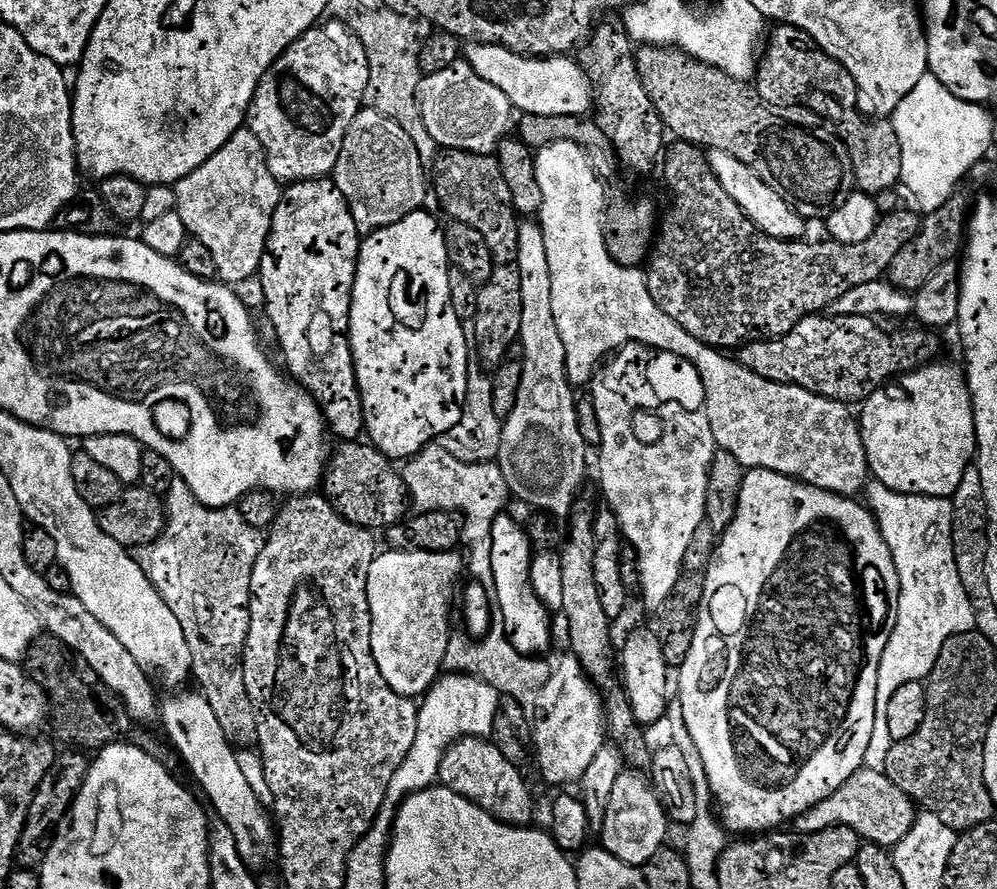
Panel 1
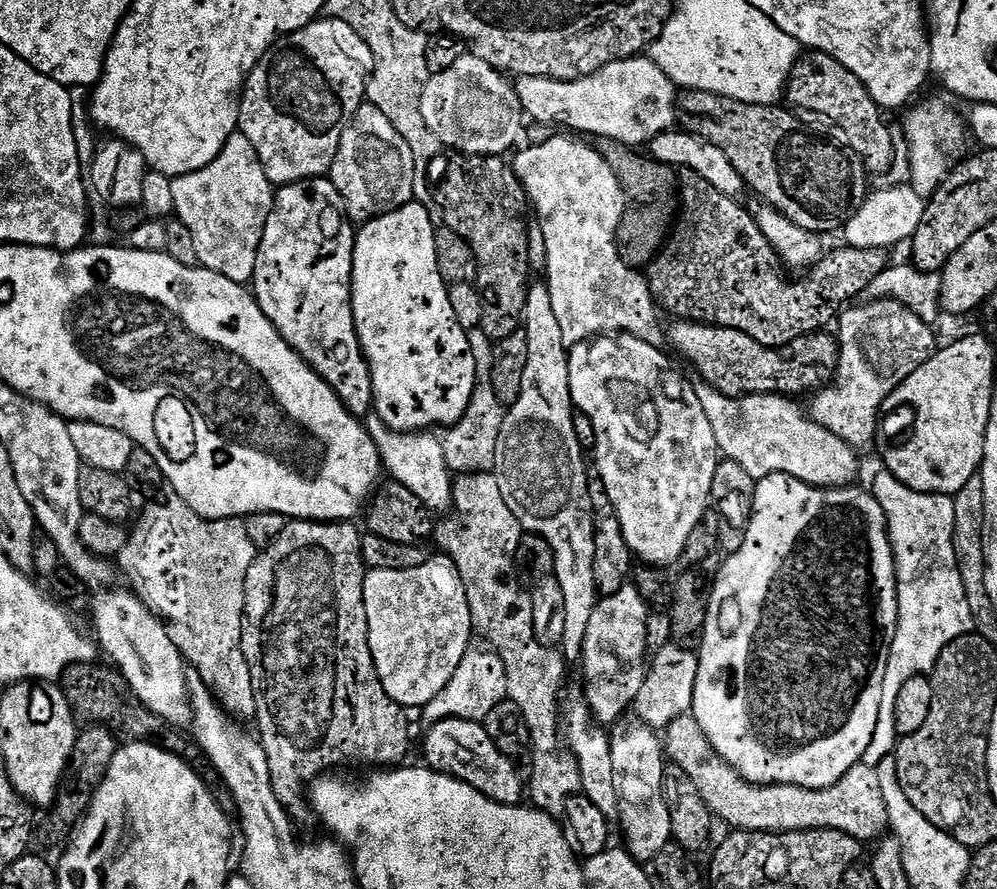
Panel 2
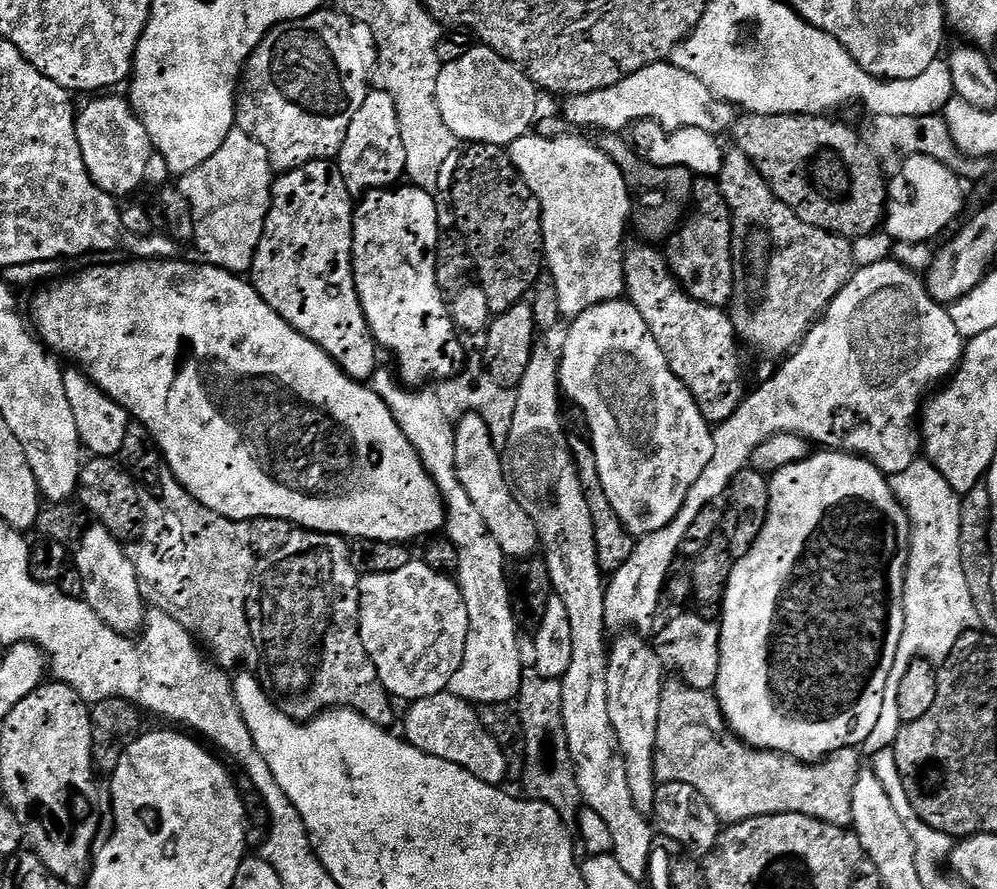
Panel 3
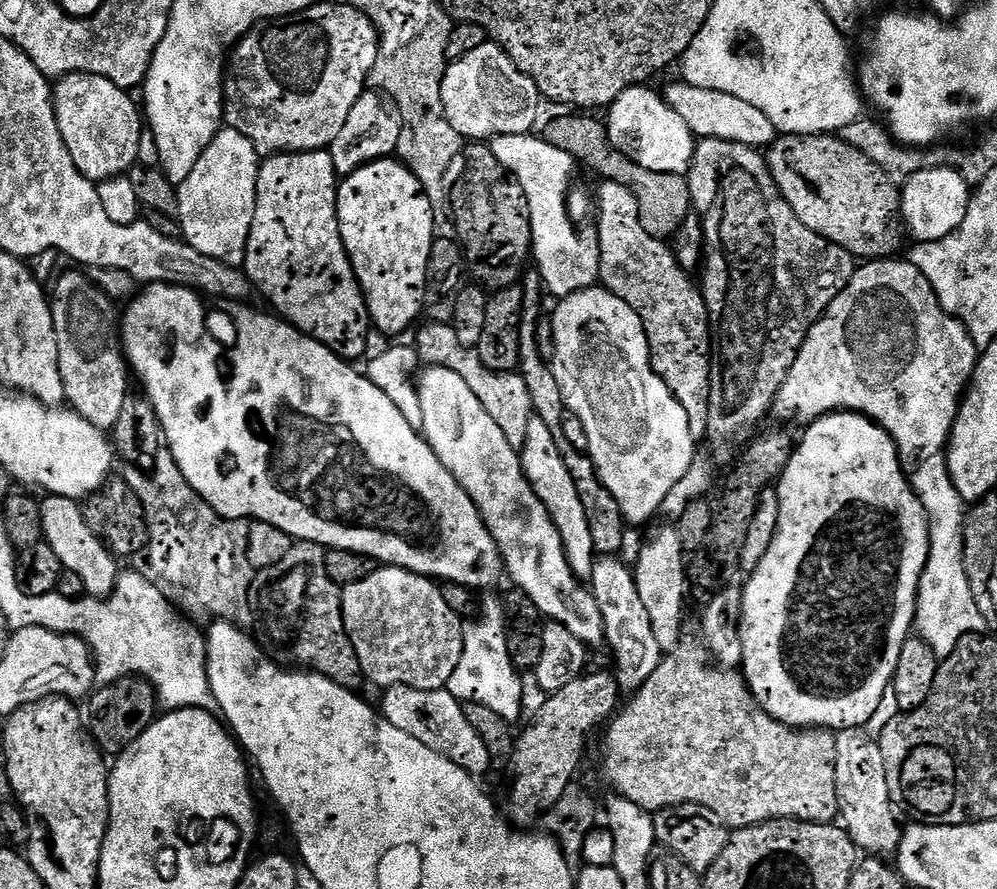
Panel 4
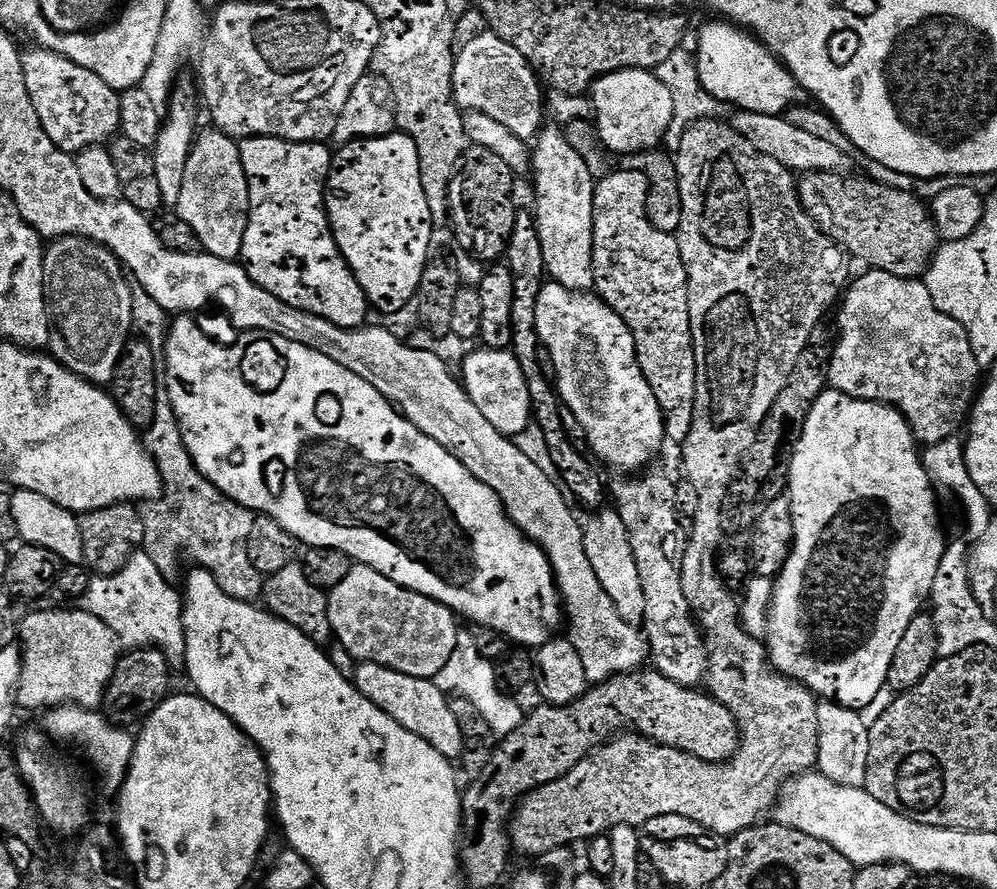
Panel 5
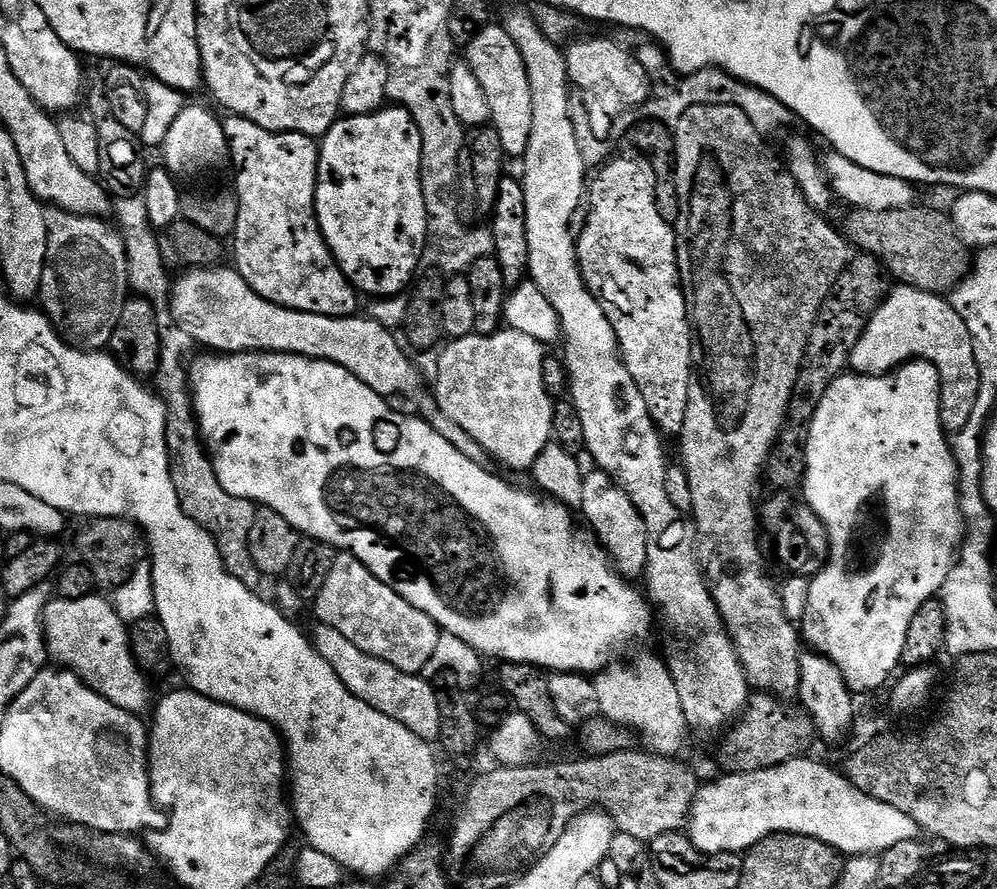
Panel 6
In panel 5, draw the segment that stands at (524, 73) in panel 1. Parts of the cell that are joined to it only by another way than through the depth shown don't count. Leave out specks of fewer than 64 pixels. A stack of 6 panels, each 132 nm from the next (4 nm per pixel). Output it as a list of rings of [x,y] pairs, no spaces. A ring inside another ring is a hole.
[[[743,110],[735,113],[736,117],[730,120],[732,128],[742,134],[759,152],[766,154],[766,158],[774,158],[774,162],[782,162],[788,171],[793,174],[803,174],[806,172],[839,172],[848,174],[853,171],[852,156],[849,153],[838,150],[838,146],[833,146],[831,142],[825,142],[822,138],[812,136],[808,131],[794,126],[783,115],[771,116],[770,114],[758,114],[757,112],[746,112]]]

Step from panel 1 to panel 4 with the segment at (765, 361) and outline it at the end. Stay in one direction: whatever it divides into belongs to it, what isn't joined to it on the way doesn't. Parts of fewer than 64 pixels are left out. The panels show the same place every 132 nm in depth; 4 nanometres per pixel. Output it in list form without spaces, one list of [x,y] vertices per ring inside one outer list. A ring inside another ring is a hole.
[[[613,180],[601,183],[594,204],[600,208],[600,225],[594,228],[600,237],[599,283],[626,302],[642,318],[646,330],[652,369],[670,386],[674,398],[682,402],[690,418],[690,434],[698,442],[708,434],[712,338],[704,293],[688,281],[689,273],[680,267],[676,255],[665,241],[642,230],[638,218],[638,198]]]

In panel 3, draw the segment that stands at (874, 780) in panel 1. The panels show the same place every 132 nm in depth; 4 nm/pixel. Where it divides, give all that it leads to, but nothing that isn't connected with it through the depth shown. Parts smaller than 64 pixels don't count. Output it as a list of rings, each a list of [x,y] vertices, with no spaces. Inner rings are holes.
[[[681,678],[673,679],[665,683],[658,706],[656,749],[652,757],[660,784],[686,782],[686,786],[694,786],[694,790],[698,790],[698,794],[710,802],[714,814],[725,825],[774,814],[806,814],[839,828],[851,825],[854,782],[862,770],[860,748],[843,748],[819,762],[795,760],[793,756],[783,756],[781,752],[759,751],[732,733],[720,713],[720,703],[711,691],[695,689]]]

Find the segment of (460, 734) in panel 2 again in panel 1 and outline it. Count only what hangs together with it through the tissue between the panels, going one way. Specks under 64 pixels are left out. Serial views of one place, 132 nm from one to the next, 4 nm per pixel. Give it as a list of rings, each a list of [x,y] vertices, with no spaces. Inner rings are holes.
[[[468,736],[451,744],[442,758],[439,783],[454,794],[464,796],[503,824],[528,826],[532,820],[532,792],[524,781],[525,773],[502,755],[491,739]]]

